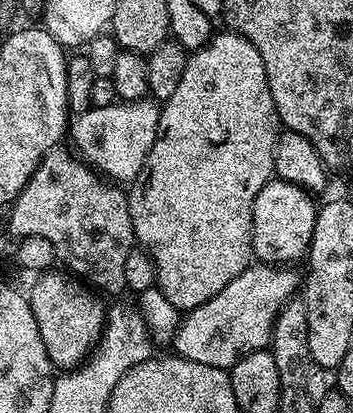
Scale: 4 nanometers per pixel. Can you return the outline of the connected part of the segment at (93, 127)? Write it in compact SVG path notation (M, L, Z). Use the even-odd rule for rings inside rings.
M117 100L112 106L92 107L76 115L67 127L67 134L70 139L73 137L72 149L98 174L117 184L129 184L139 176L147 152L155 144L160 115L156 101Z

